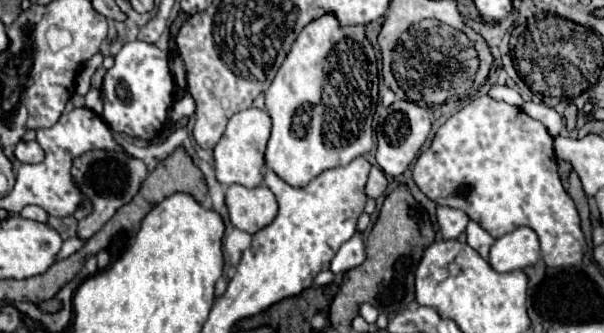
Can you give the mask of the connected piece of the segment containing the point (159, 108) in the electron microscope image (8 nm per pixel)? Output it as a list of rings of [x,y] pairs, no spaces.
[[[131,41],[115,55],[115,65],[103,79],[103,119],[119,133],[139,139],[151,139],[165,123],[167,109],[173,103],[173,77],[169,71],[169,57],[147,41]]]

